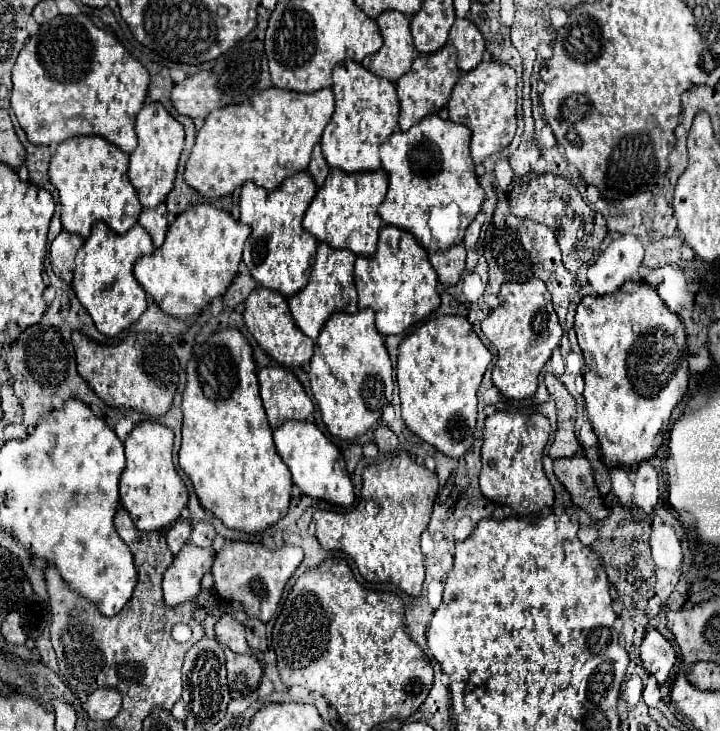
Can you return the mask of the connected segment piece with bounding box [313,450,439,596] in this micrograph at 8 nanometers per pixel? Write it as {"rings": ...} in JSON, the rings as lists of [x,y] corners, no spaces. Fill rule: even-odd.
{"rings":[[[399,450],[399,454],[369,464],[363,470],[363,488],[357,506],[341,512],[315,510],[317,540],[327,550],[349,554],[365,580],[391,582],[409,596],[419,596],[425,578],[419,538],[427,528],[437,488],[437,474],[417,464],[405,450]]]}

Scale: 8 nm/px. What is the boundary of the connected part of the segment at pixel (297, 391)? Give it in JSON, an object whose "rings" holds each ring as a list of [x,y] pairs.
{"rings":[[[281,366],[261,368],[259,386],[271,428],[287,420],[307,420],[313,414],[311,398],[289,370]]]}

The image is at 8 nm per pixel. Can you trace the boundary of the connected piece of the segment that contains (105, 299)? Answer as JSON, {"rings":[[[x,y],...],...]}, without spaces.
{"rings":[[[97,222],[93,226],[91,236],[77,252],[77,266],[71,286],[101,334],[117,336],[145,312],[147,294],[133,276],[133,264],[137,258],[141,258],[143,254],[151,254],[153,250],[155,246],[151,242],[151,236],[139,224],[135,224],[125,234],[115,234],[105,222]]]}

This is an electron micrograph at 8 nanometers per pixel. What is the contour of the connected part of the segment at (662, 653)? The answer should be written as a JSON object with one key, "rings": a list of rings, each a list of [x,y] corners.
{"rings":[[[651,628],[645,632],[641,642],[641,662],[643,668],[663,684],[675,664],[675,650],[657,630]]]}

